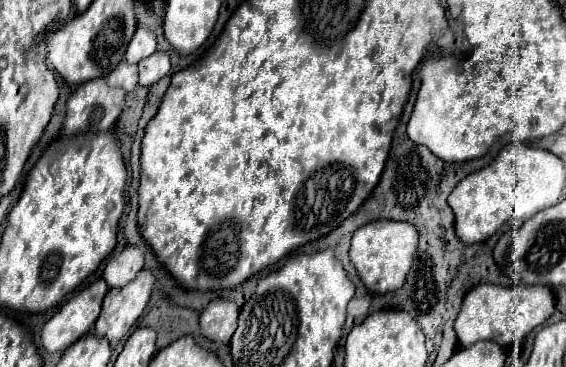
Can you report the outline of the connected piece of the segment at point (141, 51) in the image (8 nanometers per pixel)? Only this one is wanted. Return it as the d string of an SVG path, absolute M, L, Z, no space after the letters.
M138 27L126 49L126 61L138 63L140 59L152 55L154 51L156 51L156 35L150 29Z

